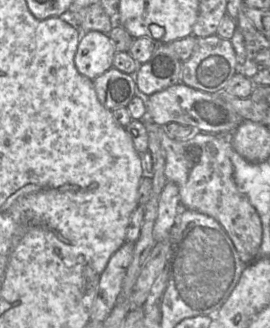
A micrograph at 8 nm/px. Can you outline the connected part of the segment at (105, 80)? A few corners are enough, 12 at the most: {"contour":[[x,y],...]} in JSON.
{"contour":[[111,67],[93,81],[108,110],[127,107],[138,89],[134,74]]}

